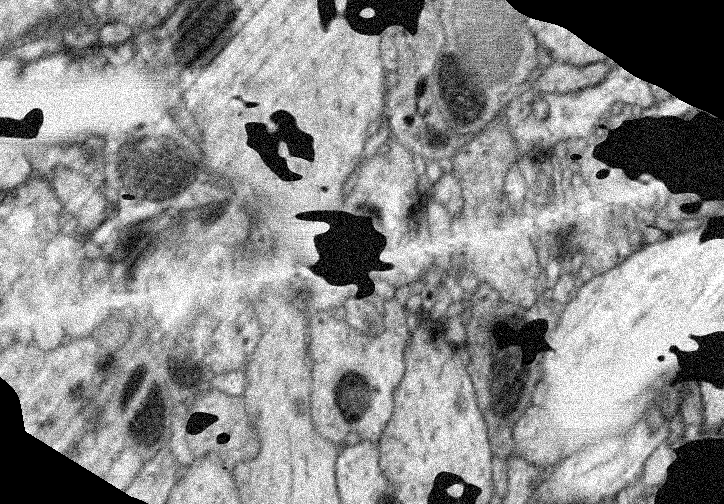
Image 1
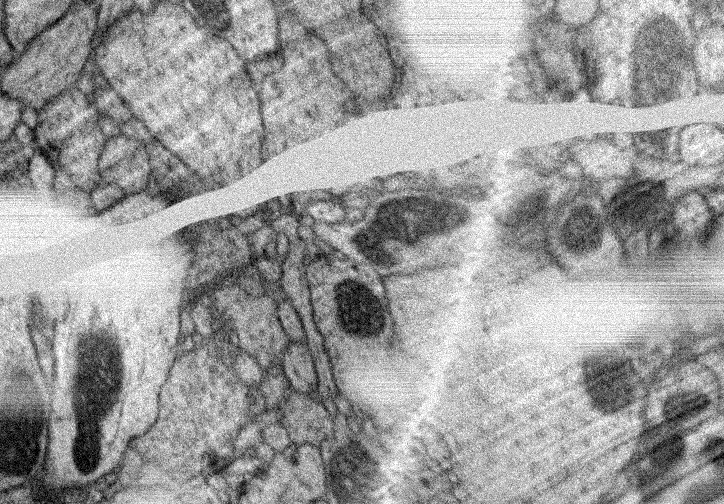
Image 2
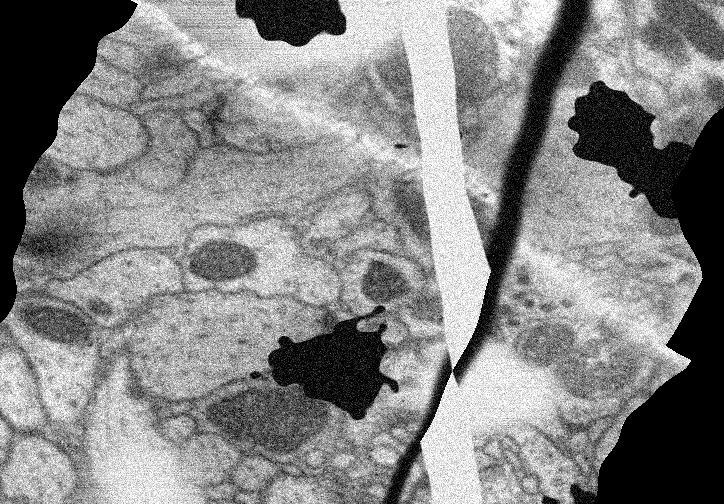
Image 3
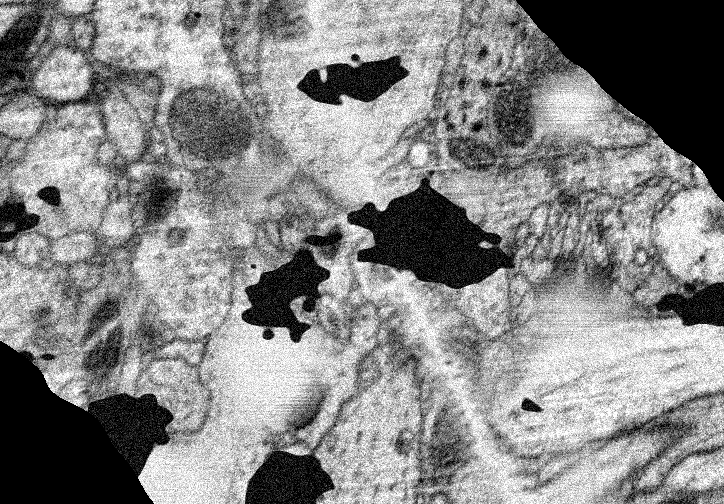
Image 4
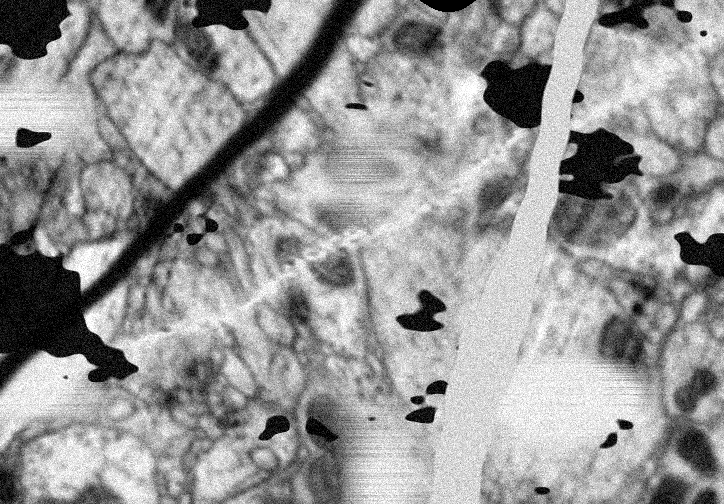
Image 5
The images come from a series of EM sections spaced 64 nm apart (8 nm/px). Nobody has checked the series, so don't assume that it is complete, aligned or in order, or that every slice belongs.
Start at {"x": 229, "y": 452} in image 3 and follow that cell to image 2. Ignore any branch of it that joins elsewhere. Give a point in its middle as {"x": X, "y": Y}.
{"x": 124, "y": 163}

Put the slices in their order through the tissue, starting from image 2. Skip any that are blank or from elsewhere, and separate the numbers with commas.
2, 5, 1, 4, 3

